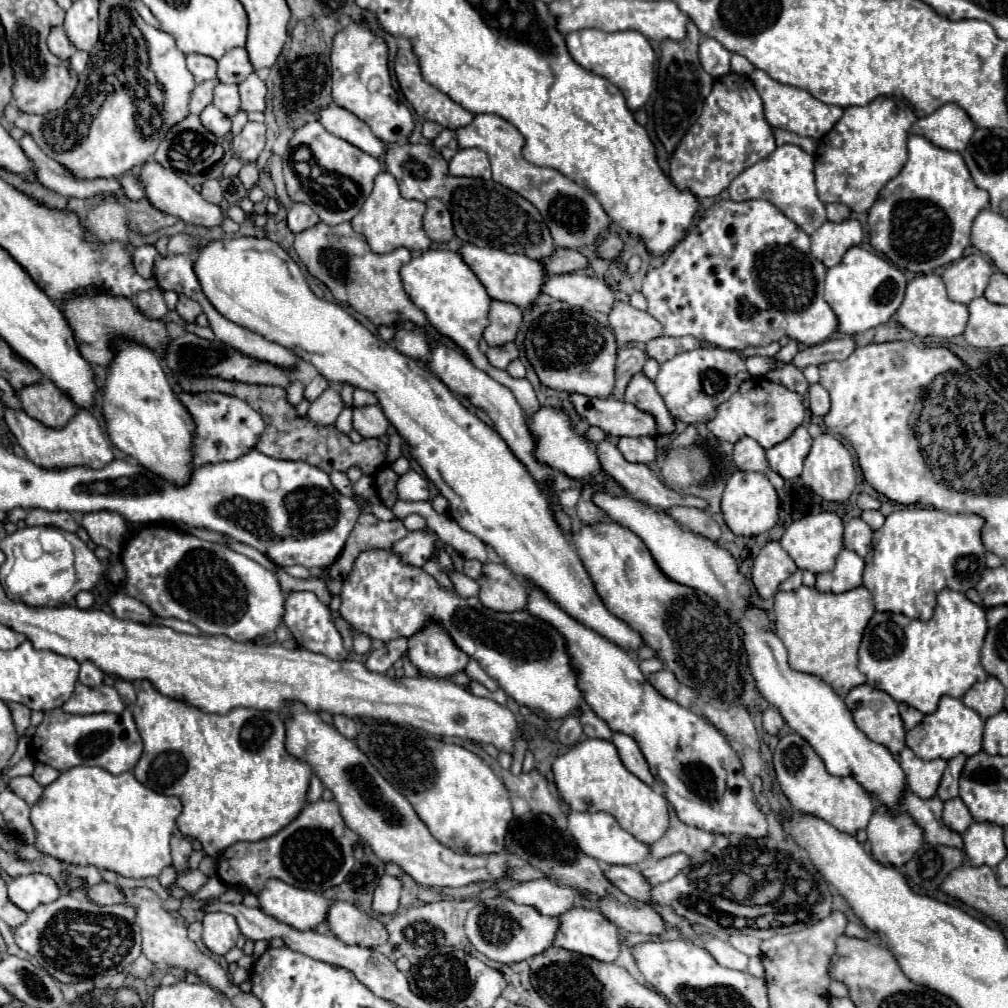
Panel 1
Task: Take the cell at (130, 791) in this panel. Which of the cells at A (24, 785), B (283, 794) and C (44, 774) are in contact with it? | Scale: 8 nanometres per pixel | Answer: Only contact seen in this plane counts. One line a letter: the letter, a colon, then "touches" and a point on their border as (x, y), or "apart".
A: touches (39, 796)
B: touches (161, 793)
C: touches (53, 780)

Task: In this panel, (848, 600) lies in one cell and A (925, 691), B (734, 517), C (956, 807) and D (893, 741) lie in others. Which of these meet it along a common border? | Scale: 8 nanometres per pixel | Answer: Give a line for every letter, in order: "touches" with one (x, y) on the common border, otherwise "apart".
A: touches (858, 649)
B: apart
C: apart
D: touches (854, 687)

